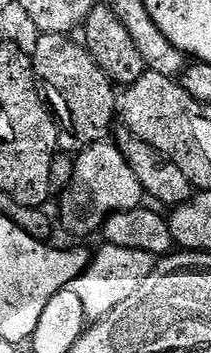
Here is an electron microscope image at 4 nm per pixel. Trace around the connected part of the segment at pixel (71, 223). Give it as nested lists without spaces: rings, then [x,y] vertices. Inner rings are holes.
[[[112,141],[96,142],[76,155],[71,184],[60,191],[61,226],[73,234],[89,234],[106,218],[119,212],[136,210],[142,205],[143,191],[135,172],[123,160],[121,149]]]

